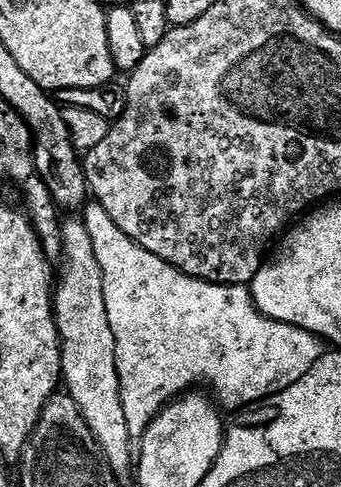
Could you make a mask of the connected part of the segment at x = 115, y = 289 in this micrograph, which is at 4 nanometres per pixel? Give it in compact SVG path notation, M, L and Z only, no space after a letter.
M97 203L88 204L82 210L81 217L87 223L89 239L93 239L93 251L95 252L97 263L101 263L101 279L103 280L103 290L105 291L105 311L109 311L109 327L113 327L113 339L115 340L117 375L119 376L119 386L121 387L121 407L125 407L125 423L129 426L129 435L132 442L138 443L142 441L149 423L153 423L153 419L157 414L166 405L171 404L172 401L184 396L188 391L194 390L191 389L194 385L208 385L211 388L209 390L210 396L224 410L242 411L255 405L258 401L265 400L266 397L272 397L281 391L285 391L293 383L305 379L305 375L309 375L313 363L317 363L323 358L325 345L320 338L314 337L312 333L305 331L301 327L286 325L283 322L275 321L273 318L263 316L261 310L256 307L248 286L215 285L212 281L202 281L196 277L189 276L187 273L182 273L177 267L165 263L165 259L161 259L157 255L145 251L140 245L135 244L133 239L129 239L129 235L125 235L125 231L121 231L121 227L117 227L117 223L113 223L113 219L109 219L109 211L105 211L105 207L101 207Z

